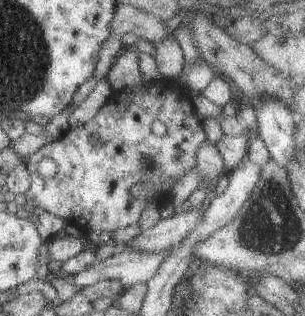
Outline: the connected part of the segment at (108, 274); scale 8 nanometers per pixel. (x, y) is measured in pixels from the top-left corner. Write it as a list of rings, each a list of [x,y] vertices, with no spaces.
[[[126,247],[112,257],[69,276],[67,280],[80,288],[100,280],[114,280],[127,289],[137,283],[145,284],[170,252],[170,249],[158,253],[143,252]]]

